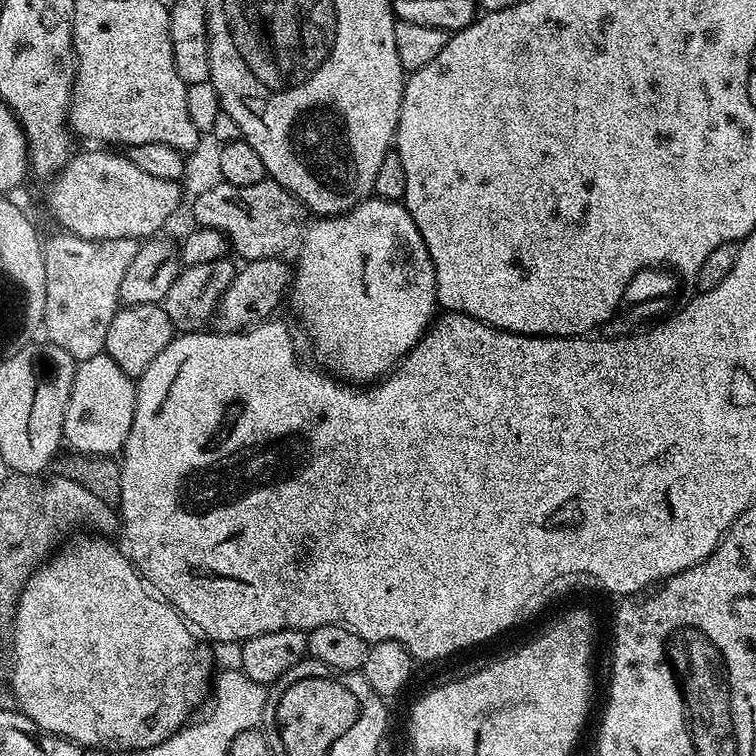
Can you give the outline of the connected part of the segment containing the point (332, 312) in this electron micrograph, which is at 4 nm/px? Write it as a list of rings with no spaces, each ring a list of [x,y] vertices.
[[[369,198],[356,204],[348,212],[340,216],[325,216],[316,218],[307,225],[302,239],[299,241],[300,253],[294,260],[294,271],[290,285],[290,300],[292,296],[292,308],[300,315],[302,323],[308,327],[310,335],[316,339],[316,356],[321,360],[319,363],[331,375],[344,382],[376,382],[385,374],[392,371],[400,363],[405,352],[408,352],[428,331],[438,312],[436,303],[436,275],[430,254],[426,250],[426,242],[422,242],[422,234],[418,234],[418,226],[414,226],[414,218],[404,209],[403,203],[395,200],[381,200]]]

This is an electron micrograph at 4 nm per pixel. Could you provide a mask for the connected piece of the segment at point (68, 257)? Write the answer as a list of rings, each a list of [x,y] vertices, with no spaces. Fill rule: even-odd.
[[[60,234],[43,241],[46,266],[46,298],[44,299],[43,335],[47,343],[66,350],[79,362],[104,352],[106,330],[114,322],[114,314],[121,307],[122,278],[140,244],[130,238],[87,240],[81,236]]]

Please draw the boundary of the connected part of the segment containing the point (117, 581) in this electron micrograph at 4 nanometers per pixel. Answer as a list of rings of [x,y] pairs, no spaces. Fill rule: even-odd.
[[[99,534],[84,535],[88,536],[78,537],[73,544],[67,543],[55,555],[44,561],[26,581],[24,589],[20,592],[20,598],[16,601],[16,614],[10,625],[10,633],[12,632],[11,692],[15,696],[19,711],[23,712],[41,732],[53,732],[56,736],[62,736],[65,740],[71,740],[73,744],[80,745],[84,750],[105,748],[106,751],[116,751],[119,754],[125,754],[125,752],[139,754],[143,748],[158,746],[170,739],[175,732],[179,732],[195,717],[192,715],[195,714],[196,707],[207,696],[209,699],[210,689],[214,684],[212,652],[207,648],[209,645],[193,631],[188,621],[167,600],[157,598],[155,595],[148,596],[149,589],[140,573],[136,571],[135,564],[119,547],[116,549],[111,544],[113,542],[111,539]]]

